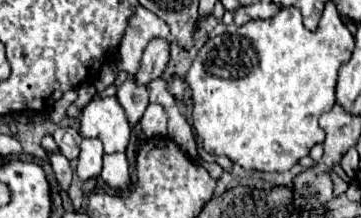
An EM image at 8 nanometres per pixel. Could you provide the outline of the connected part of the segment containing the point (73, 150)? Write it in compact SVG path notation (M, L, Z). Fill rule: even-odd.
M59 127L55 133L55 143L59 145L59 151L71 161L79 157L79 143L81 143L81 135L73 129L73 127Z

